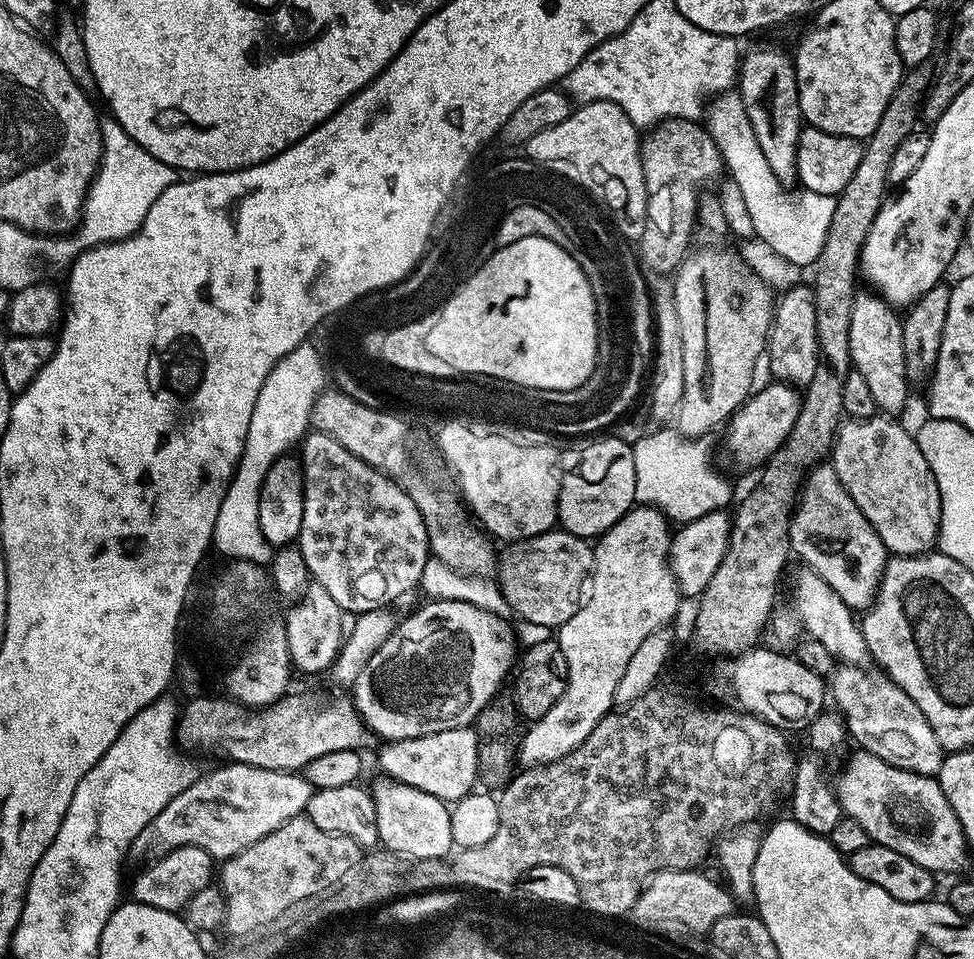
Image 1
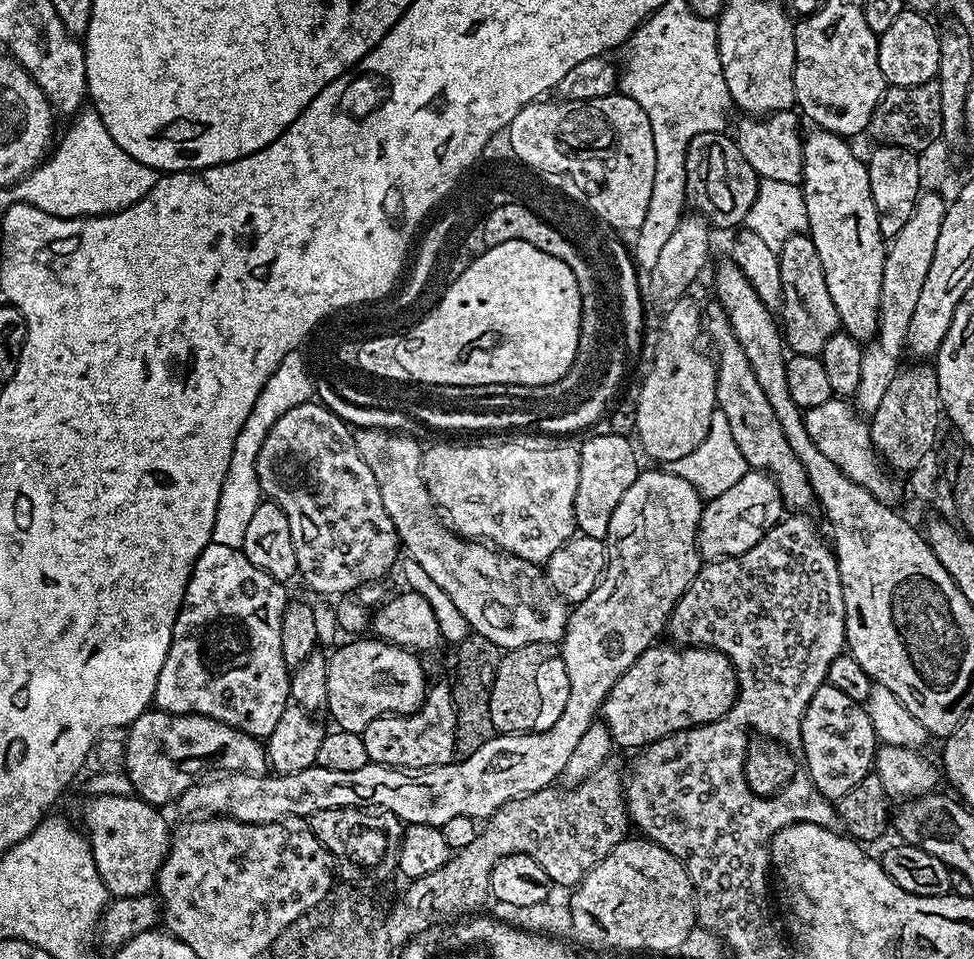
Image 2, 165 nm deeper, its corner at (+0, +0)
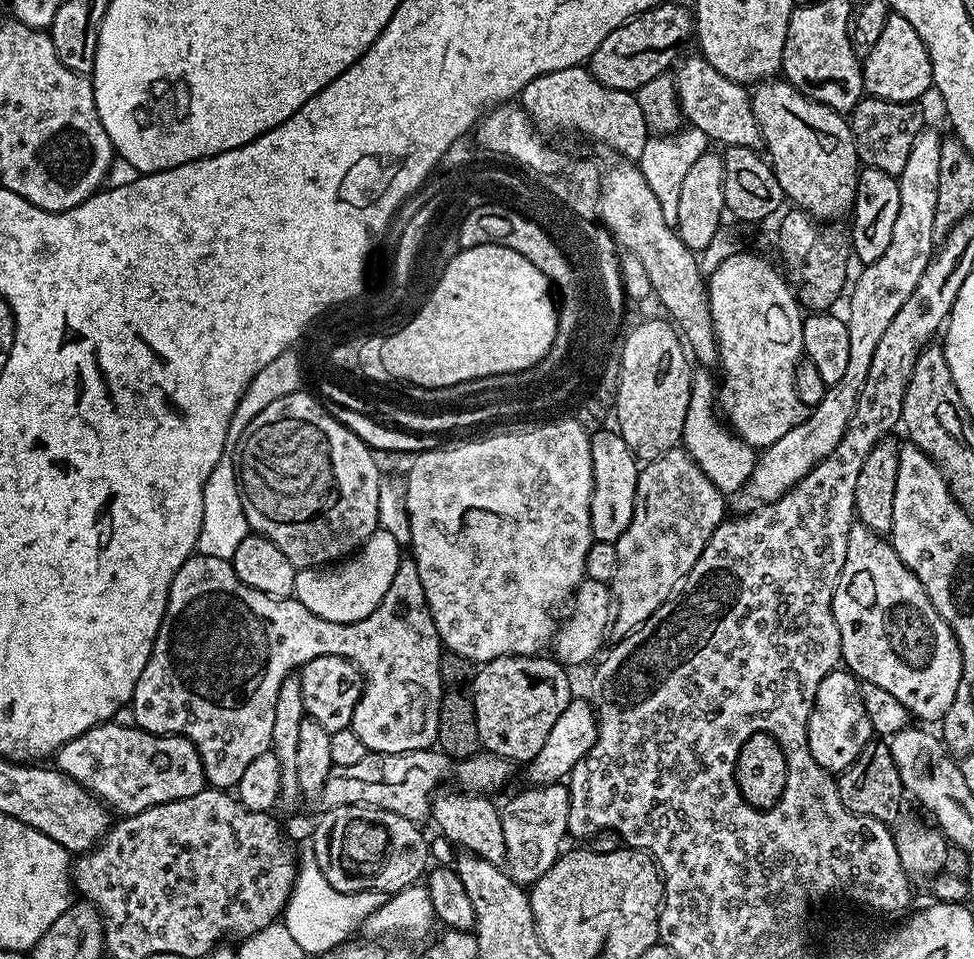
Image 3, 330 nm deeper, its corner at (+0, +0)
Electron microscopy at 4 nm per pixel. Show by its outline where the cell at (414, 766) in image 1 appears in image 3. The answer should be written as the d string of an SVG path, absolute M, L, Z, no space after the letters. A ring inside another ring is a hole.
M193 554L188 561L174 574L174 582L170 582L170 594L166 602L166 610L162 618L162 626L156 635L156 641L152 643L152 653L146 662L146 670L142 670L142 678L138 678L138 686L134 686L130 711L134 719L135 727L153 732L159 736L185 736L198 750L200 761L204 767L204 779L213 788L221 790L235 789L236 783L246 774L246 766L254 762L263 752L272 747L271 725L274 718L274 706L278 703L278 690L282 690L282 682L287 676L293 675L302 665L319 656L344 656L355 666L359 672L364 674L366 681L364 694L361 696L358 706L354 710L354 718L350 727L358 738L367 746L369 752L381 752L382 754L398 754L399 752L423 752L429 751L437 742L438 722L440 721L440 702L443 688L436 684L436 667L440 665L442 645L440 635L434 626L434 618L428 609L426 594L422 590L422 578L418 578L418 566L411 558L401 559L398 566L398 574L394 574L394 582L390 582L390 590L386 590L386 598L378 602L378 610L358 622L343 624L342 622L326 622L326 618L318 618L318 614L310 614L302 602L295 598L281 598L262 594L262 590L254 590L246 586L234 574L231 560L222 558L210 558Z

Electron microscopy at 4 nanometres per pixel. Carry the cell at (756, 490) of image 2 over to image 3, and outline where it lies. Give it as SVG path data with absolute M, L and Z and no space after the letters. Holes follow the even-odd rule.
M925 130L914 142L910 159L906 161L906 170L902 170L898 177L900 205L898 218L894 221L894 235L890 237L890 247L886 249L886 254L882 254L882 258L878 258L878 262L863 265L859 269L861 272L856 285L855 280L851 285L850 295L847 297L848 316L846 315L850 334L850 363L842 373L840 381L828 385L822 402L818 402L815 408L809 411L808 417L801 424L782 434L778 442L757 455L753 473L734 496L737 506L745 513L751 514L757 508L763 508L765 504L772 504L782 498L782 494L786 494L802 478L806 478L806 474L810 474L815 464L821 464L834 450L834 446L842 442L862 386L866 382L866 374L870 372L870 358L874 358L878 340L882 338L882 334L886 334L886 326L894 322L894 314L902 310L906 298L914 294L918 278L924 276L926 266L934 255L934 245L937 243L934 234L934 212L938 206L938 158L941 139L941 133Z

